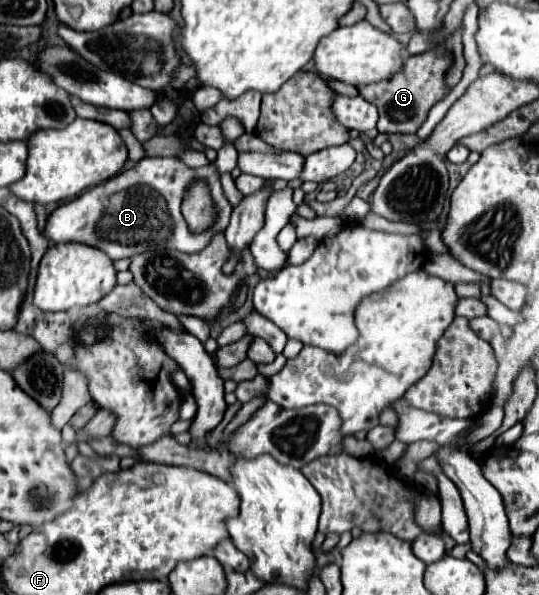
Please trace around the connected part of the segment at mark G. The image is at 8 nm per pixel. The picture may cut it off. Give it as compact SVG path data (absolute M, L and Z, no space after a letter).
M425 52L419 56L409 56L405 60L405 70L395 74L391 80L379 84L359 86L359 94L379 108L379 132L385 134L415 134L417 128L425 122L427 112L439 100L443 100L451 88L445 84L445 74L453 66L453 54L435 54Z

